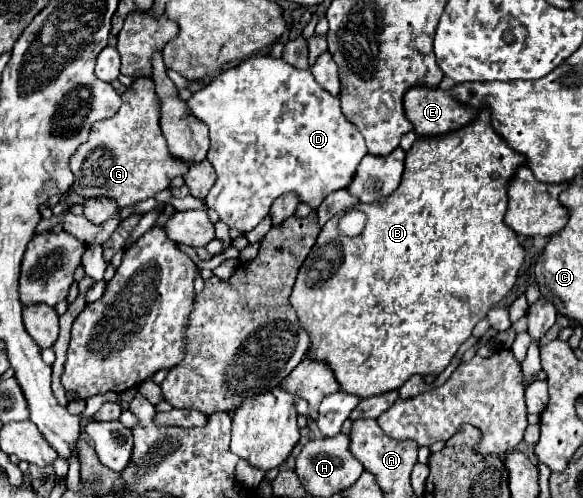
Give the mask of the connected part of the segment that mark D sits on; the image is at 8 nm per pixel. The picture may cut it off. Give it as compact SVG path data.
M256 54L224 70L186 100L186 112L204 122L210 130L208 160L214 166L217 180L208 193L206 204L218 212L222 222L242 234L254 230L268 216L272 202L286 192L294 192L300 202L316 210L328 194L348 188L360 160L368 154L362 134L342 114L340 100L324 90L310 70L298 70L282 58L268 54Z

